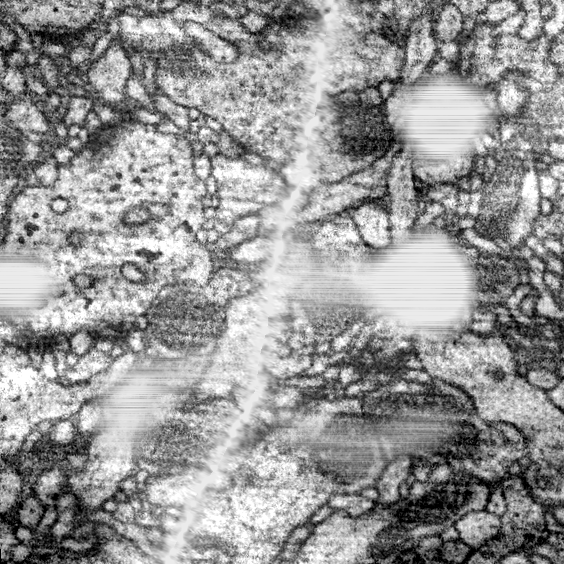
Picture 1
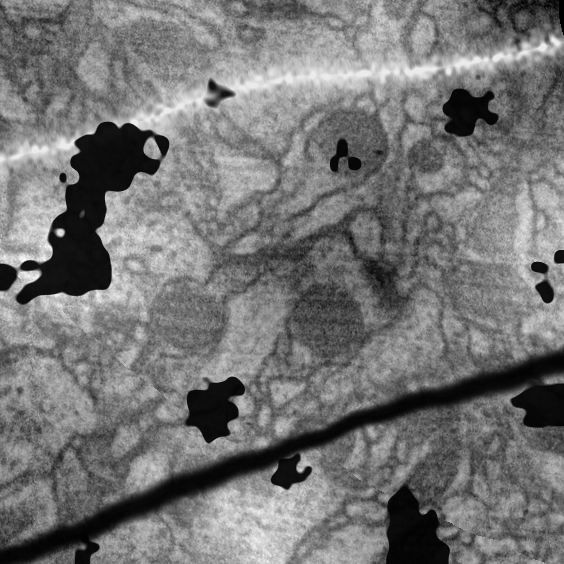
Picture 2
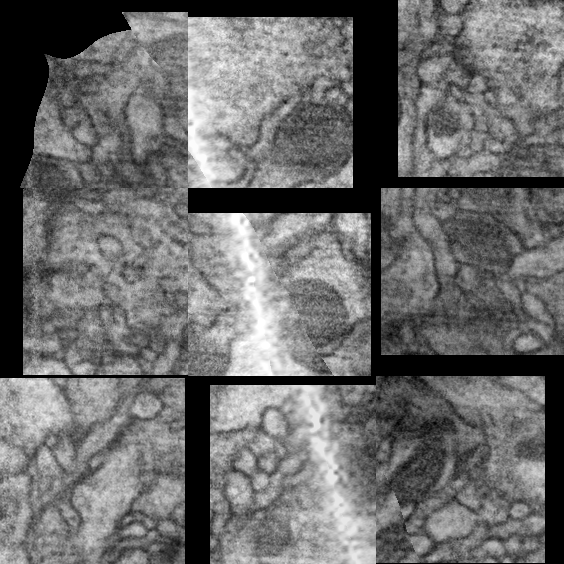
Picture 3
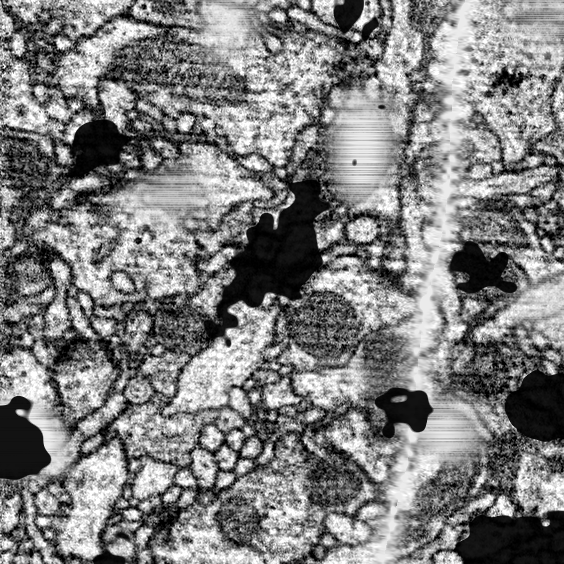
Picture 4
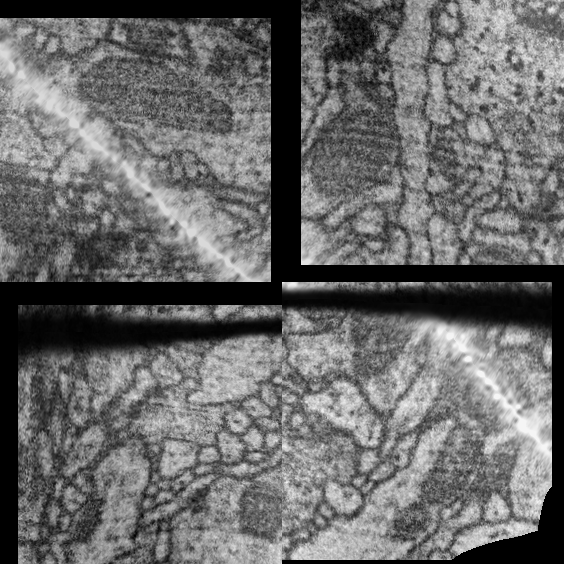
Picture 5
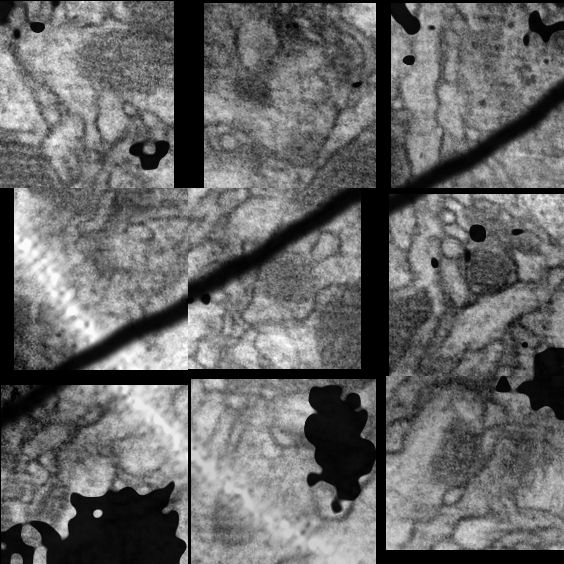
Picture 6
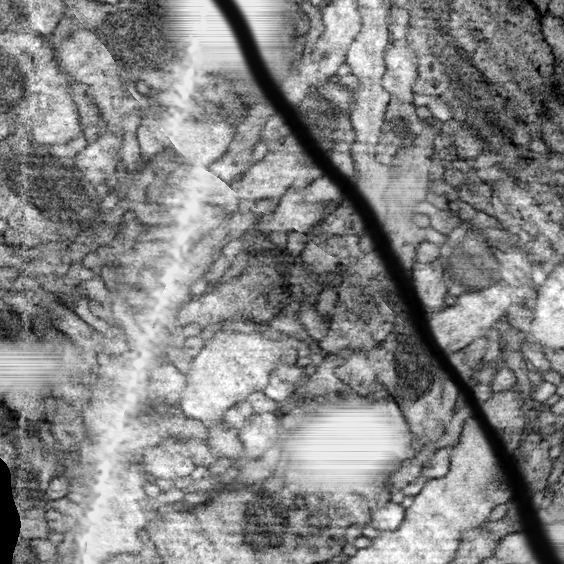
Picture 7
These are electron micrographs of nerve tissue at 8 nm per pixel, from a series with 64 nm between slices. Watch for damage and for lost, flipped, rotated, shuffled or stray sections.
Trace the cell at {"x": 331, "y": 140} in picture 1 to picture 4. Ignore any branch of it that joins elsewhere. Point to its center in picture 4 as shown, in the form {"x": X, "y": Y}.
{"x": 332, "y": 174}

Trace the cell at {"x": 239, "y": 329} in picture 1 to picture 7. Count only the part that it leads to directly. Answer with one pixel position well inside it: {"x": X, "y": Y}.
{"x": 233, "y": 366}

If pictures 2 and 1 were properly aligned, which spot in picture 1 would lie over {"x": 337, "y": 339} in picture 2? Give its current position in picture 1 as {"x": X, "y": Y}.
{"x": 340, "y": 319}

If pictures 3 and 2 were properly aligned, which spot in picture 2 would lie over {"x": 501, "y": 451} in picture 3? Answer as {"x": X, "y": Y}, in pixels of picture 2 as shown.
{"x": 516, "y": 442}

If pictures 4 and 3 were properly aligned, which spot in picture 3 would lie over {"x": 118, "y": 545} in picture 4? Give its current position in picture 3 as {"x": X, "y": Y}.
{"x": 126, "y": 561}

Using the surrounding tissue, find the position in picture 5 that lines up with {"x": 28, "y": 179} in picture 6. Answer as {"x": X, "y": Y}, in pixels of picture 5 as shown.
{"x": 33, "y": 218}

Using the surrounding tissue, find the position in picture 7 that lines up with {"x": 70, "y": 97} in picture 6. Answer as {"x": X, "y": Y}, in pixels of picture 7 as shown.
{"x": 111, "y": 108}

